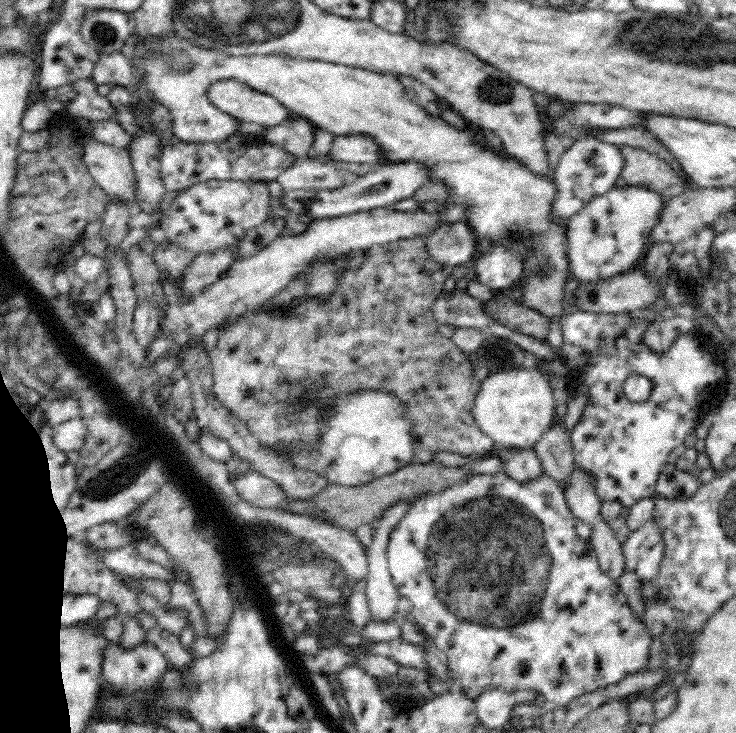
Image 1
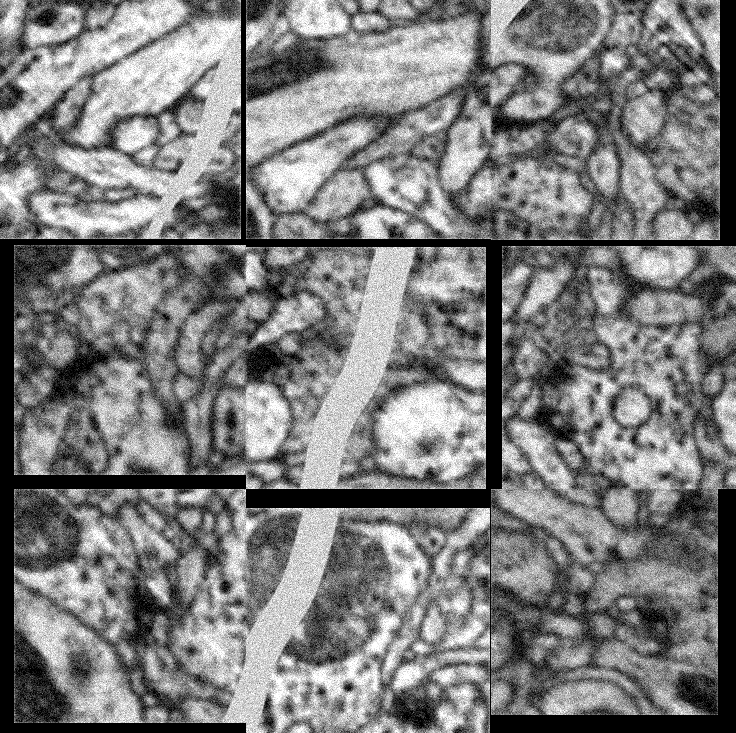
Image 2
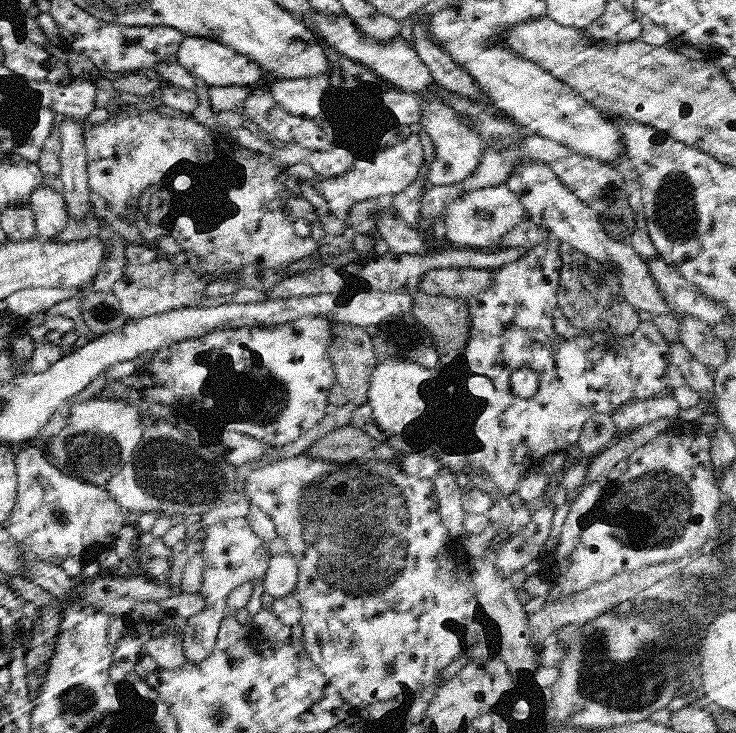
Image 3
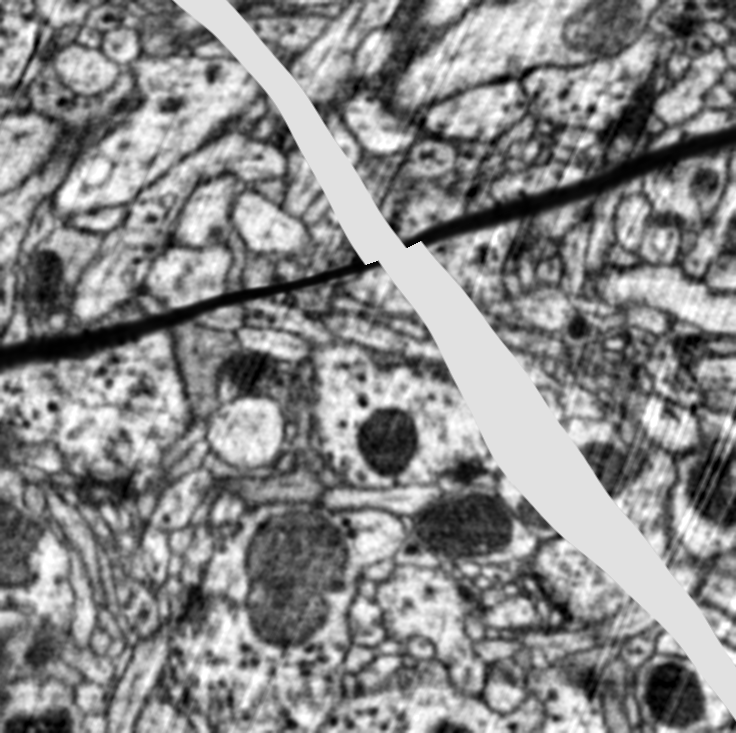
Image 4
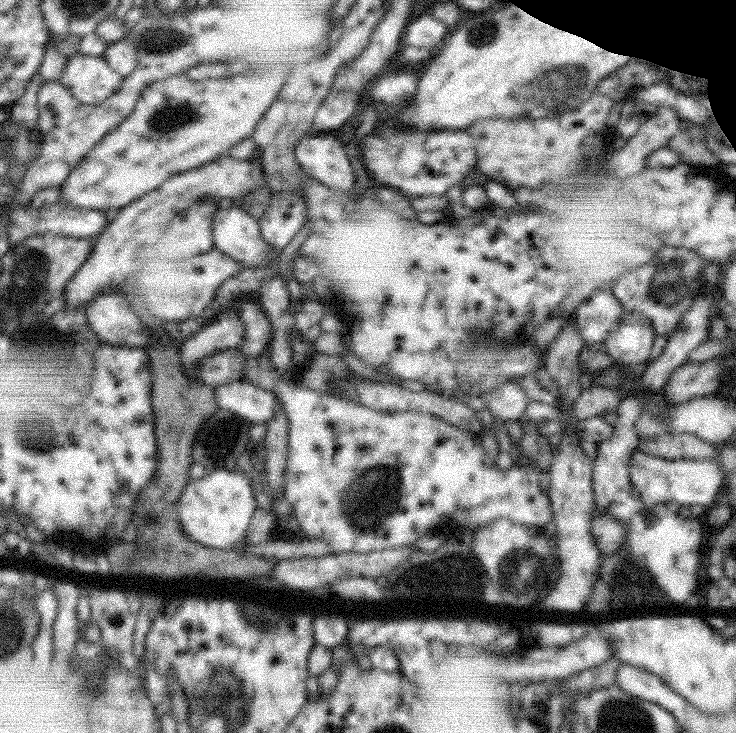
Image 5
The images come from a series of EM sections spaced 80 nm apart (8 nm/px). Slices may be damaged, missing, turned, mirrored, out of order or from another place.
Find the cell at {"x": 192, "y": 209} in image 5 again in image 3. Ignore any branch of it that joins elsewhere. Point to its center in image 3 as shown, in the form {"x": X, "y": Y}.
{"x": 457, "y": 148}

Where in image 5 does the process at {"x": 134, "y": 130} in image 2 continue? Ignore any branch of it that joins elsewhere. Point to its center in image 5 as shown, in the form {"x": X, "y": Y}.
{"x": 323, "y": 158}

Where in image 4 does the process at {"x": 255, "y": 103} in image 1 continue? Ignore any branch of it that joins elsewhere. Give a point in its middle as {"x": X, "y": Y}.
{"x": 480, "y": 115}

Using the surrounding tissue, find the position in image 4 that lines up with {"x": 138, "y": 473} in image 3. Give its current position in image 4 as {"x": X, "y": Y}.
{"x": 510, "y": 528}

